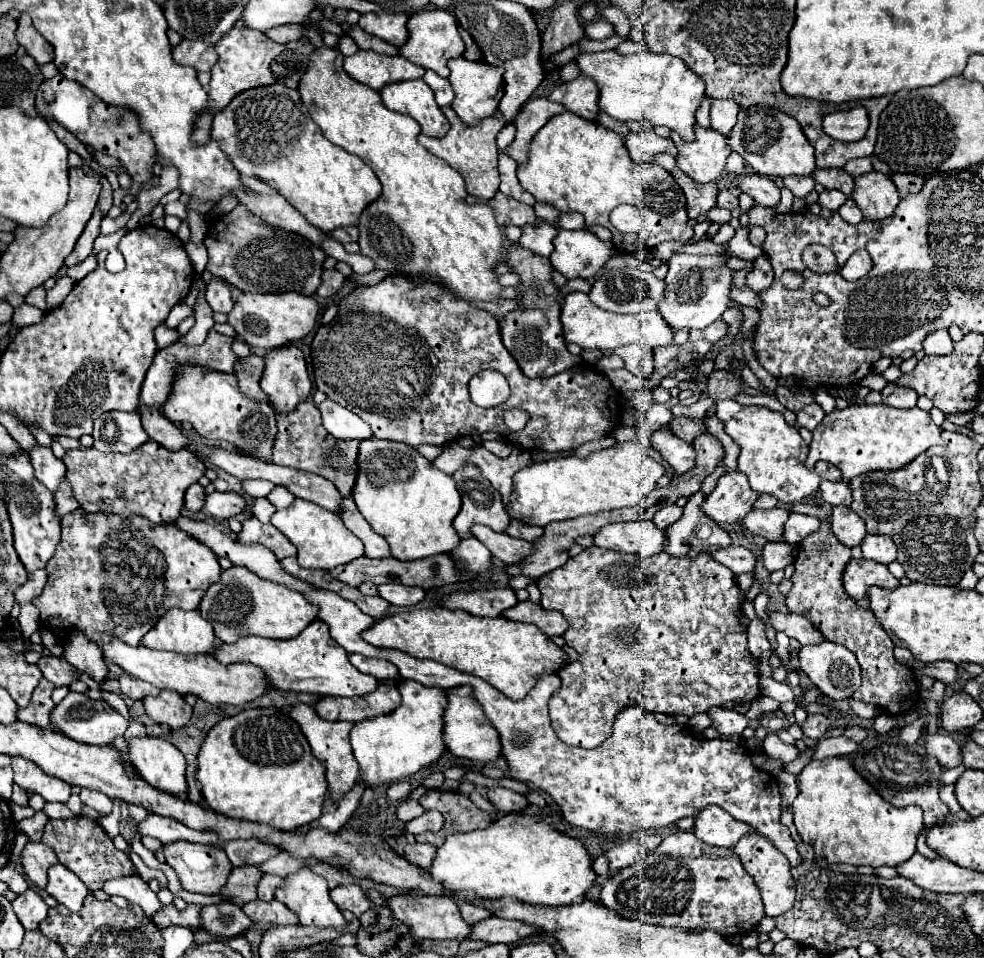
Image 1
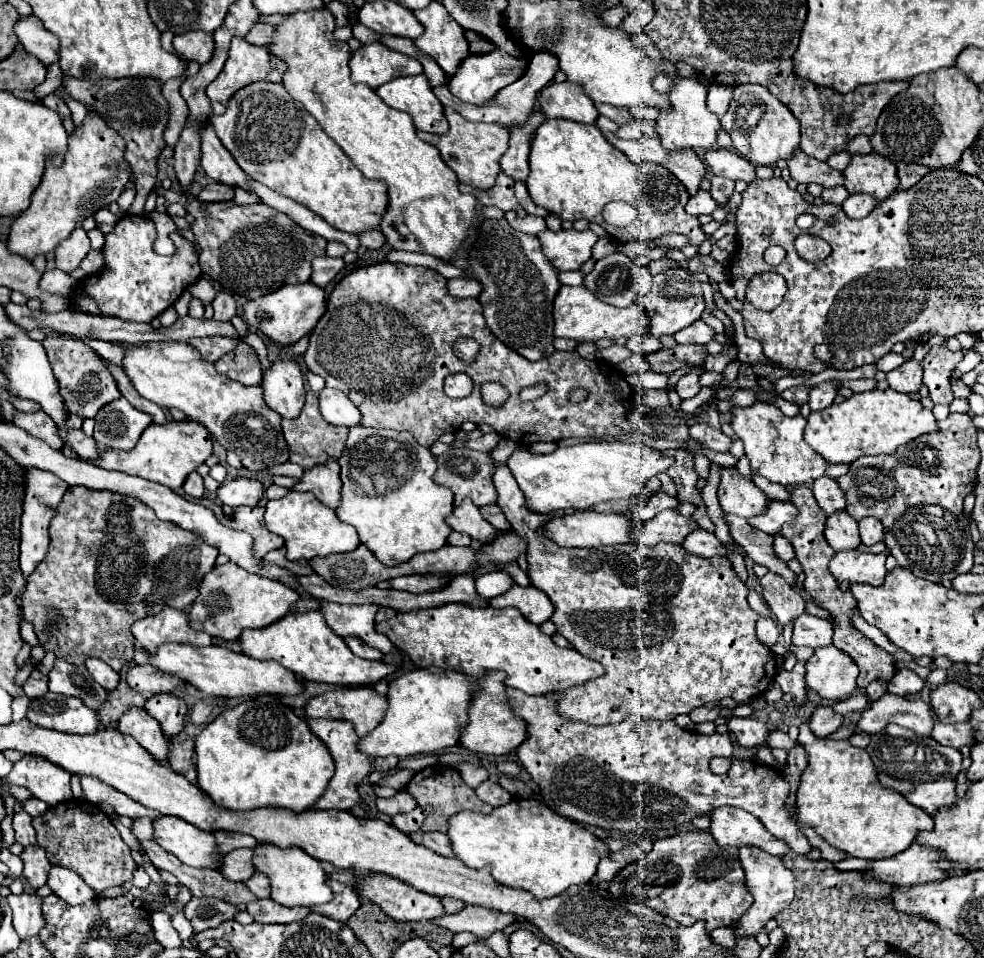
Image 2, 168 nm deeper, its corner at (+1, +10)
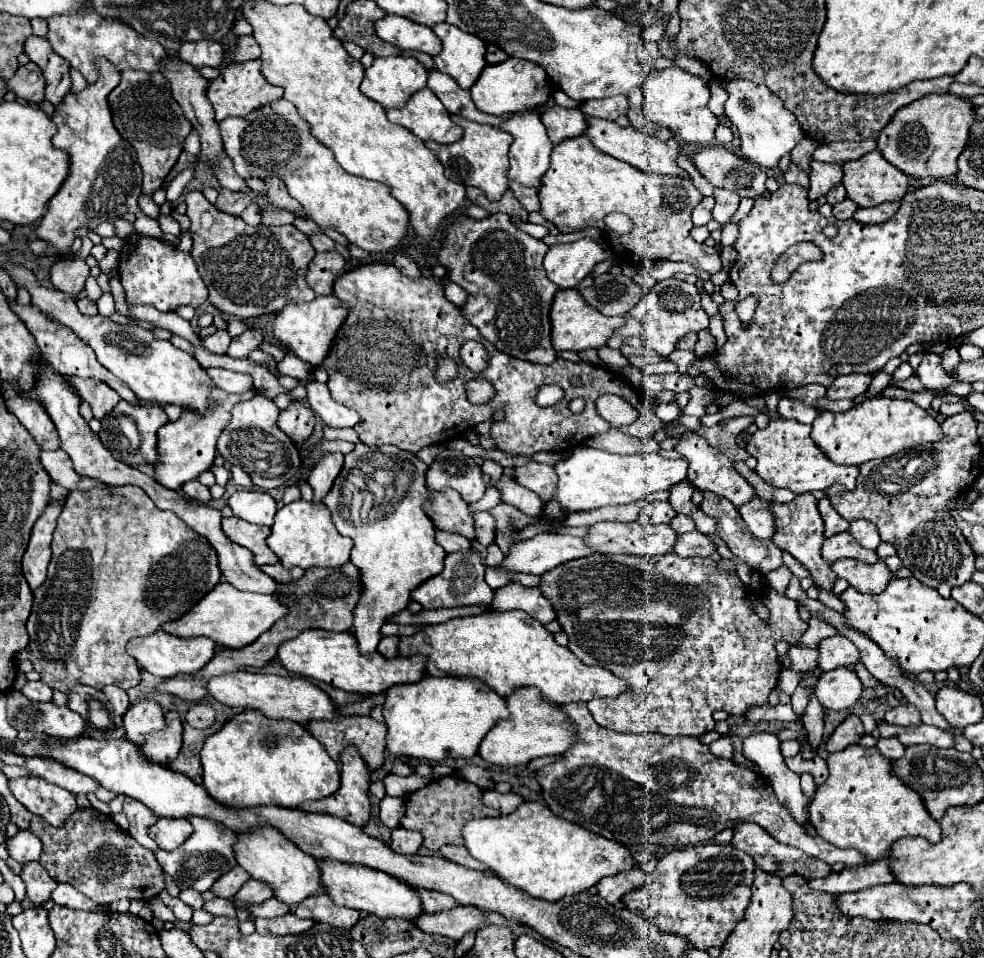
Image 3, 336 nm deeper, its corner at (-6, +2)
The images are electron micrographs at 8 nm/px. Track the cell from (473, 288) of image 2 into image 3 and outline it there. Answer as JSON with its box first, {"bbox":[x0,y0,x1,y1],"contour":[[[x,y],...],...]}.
{"bbox":[442,279,466,307],"contour":[[[442,279],[442,287],[444,287],[444,297],[446,297],[450,303],[454,303],[456,307],[462,307],[462,301],[466,299],[466,293],[464,293],[456,283],[452,283],[452,281],[448,281],[448,279]]]}

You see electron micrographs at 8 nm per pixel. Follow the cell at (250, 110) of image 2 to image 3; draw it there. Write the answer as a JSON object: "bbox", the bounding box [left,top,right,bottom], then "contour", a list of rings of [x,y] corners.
{"bbox":[218,99,408,253],"contour":[[[280,99],[246,117],[226,117],[218,125],[224,151],[232,157],[236,173],[256,179],[278,175],[284,179],[288,193],[304,207],[316,225],[340,231],[350,243],[368,253],[388,251],[404,239],[408,231],[408,211],[392,197],[390,187],[346,173],[334,161],[332,151],[312,137],[308,123],[290,101]]]}

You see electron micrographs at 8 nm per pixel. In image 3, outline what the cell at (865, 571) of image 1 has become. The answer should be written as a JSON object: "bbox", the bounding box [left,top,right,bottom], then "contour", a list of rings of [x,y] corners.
{"bbox":[832,559,892,593],"contour":[[[838,559],[832,563],[832,571],[862,593],[880,593],[892,579],[884,561],[878,561],[876,565],[864,565],[856,559]]]}

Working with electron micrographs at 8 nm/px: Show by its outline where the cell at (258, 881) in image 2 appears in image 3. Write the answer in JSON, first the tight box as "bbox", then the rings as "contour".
{"bbox":[234,879,274,921],"contour":[[[248,879],[244,883],[244,887],[234,895],[234,907],[236,907],[236,919],[238,921],[248,921],[252,919],[248,907],[250,905],[256,905],[256,903],[262,903],[266,899],[270,899],[274,893],[268,885],[256,881],[256,879]]]}

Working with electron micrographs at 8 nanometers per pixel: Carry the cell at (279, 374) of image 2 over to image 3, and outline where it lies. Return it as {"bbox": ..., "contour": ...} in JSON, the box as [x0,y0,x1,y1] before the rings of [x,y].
{"bbox":[278,403,316,443],"contour":[[[290,403],[288,409],[284,409],[278,417],[278,427],[296,443],[306,443],[314,431],[316,417],[310,407],[304,403]]]}

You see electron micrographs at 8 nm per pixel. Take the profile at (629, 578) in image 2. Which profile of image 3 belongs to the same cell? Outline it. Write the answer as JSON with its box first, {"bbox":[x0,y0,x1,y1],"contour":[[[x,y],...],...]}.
{"bbox":[540,552,808,737],"contour":[[[715,552],[712,556],[706,557],[676,557],[676,553],[666,553],[666,555],[656,555],[656,557],[636,557],[636,555],[588,555],[588,559],[572,559],[568,561],[568,565],[558,565],[552,571],[542,575],[542,583],[540,583],[540,591],[544,593],[544,597],[550,599],[554,611],[556,611],[556,619],[562,625],[562,629],[566,631],[570,643],[570,651],[586,665],[598,665],[598,667],[606,667],[610,669],[616,677],[624,679],[630,685],[630,691],[620,695],[618,699],[592,699],[588,703],[588,709],[592,713],[592,717],[596,719],[596,723],[600,727],[612,729],[612,731],[620,731],[620,733],[664,733],[664,735],[688,735],[688,737],[700,737],[708,731],[714,729],[714,719],[712,713],[716,709],[722,711],[732,711],[732,713],[742,713],[744,709],[748,709],[748,705],[756,703],[765,703],[768,701],[770,691],[777,687],[778,683],[778,653],[776,653],[776,643],[778,641],[786,641],[790,645],[800,645],[800,637],[806,633],[808,623],[800,619],[798,615],[798,607],[796,601],[778,595],[774,589],[772,593],[766,595],[766,607],[770,611],[770,621],[762,623],[758,619],[758,615],[754,613],[748,595],[744,593],[744,585],[740,585],[740,579],[736,575],[724,575],[716,569],[716,561],[720,559],[720,555]]]}

